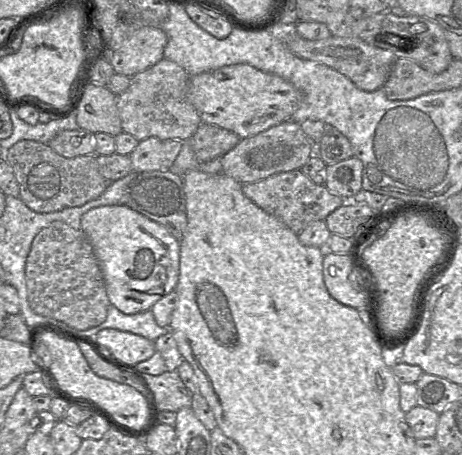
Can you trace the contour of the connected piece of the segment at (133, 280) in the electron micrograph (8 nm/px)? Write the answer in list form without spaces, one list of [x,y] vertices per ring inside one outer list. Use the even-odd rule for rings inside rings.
[[[110,205],[92,208],[85,214],[83,214],[81,217],[80,230],[85,234],[86,238],[90,242],[95,257],[98,260],[110,304],[115,306],[122,313],[131,315],[150,310],[152,306],[163,296],[175,290],[179,277],[180,242],[176,238],[174,238],[173,235],[163,225],[147,218],[146,216],[138,213],[135,210],[132,210],[125,205]]]

